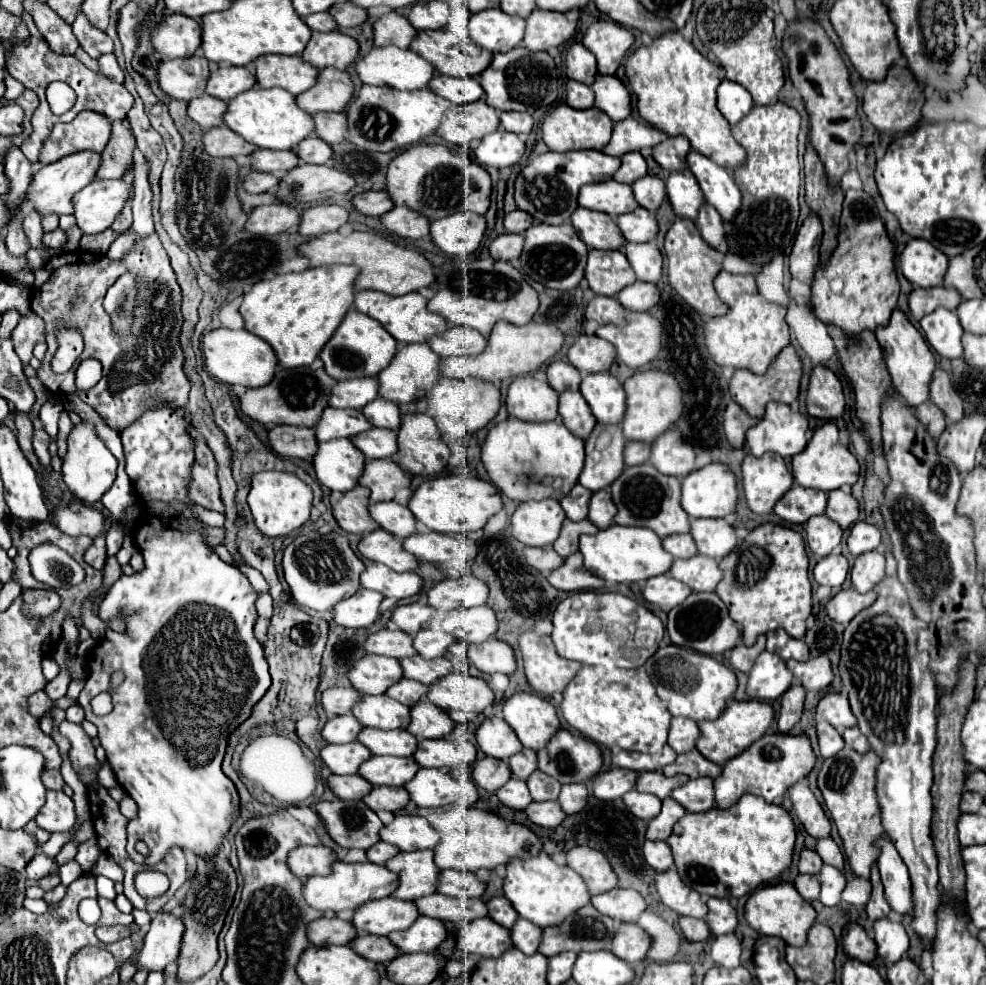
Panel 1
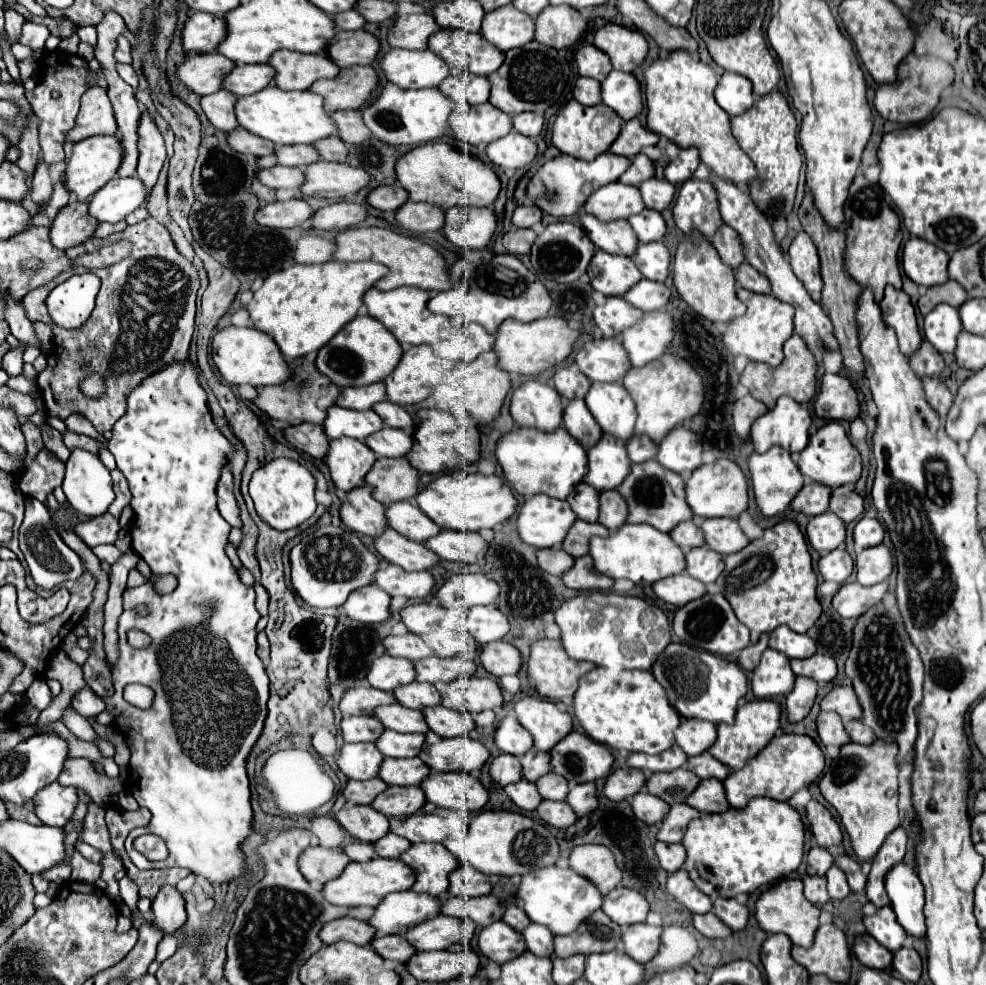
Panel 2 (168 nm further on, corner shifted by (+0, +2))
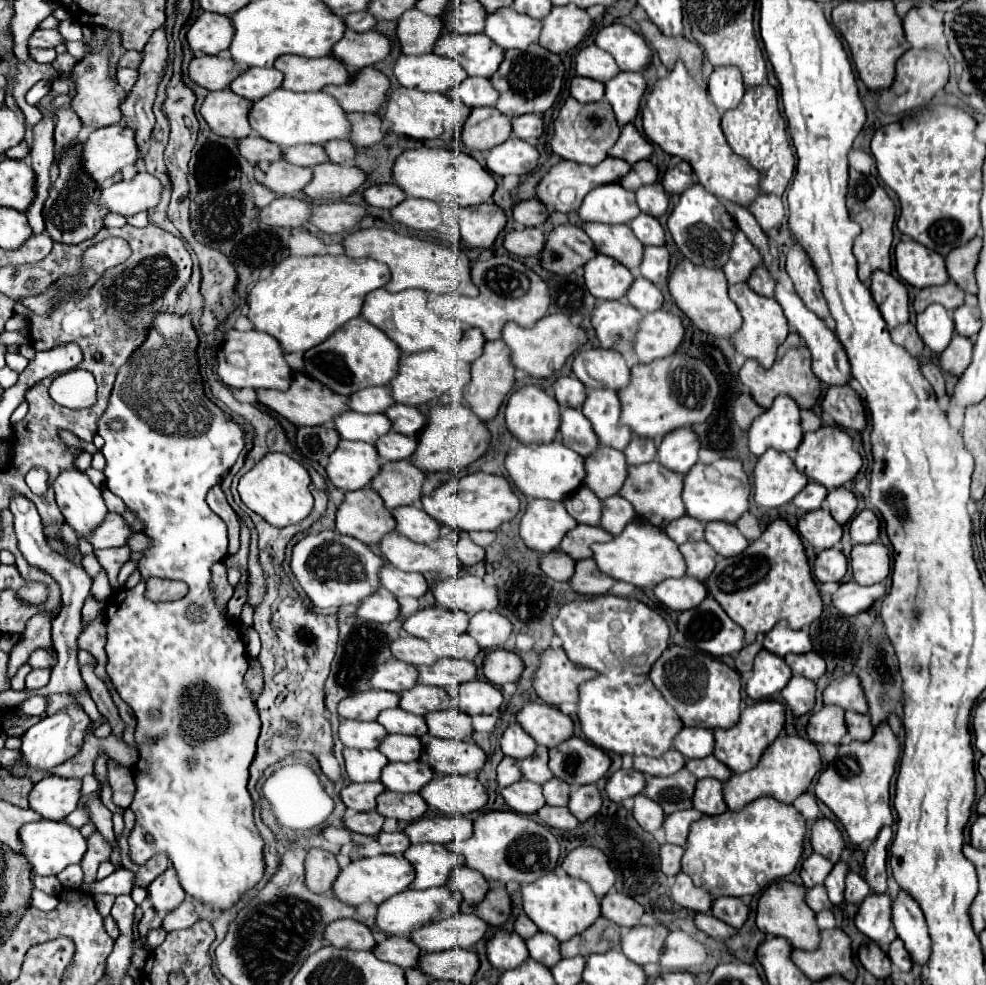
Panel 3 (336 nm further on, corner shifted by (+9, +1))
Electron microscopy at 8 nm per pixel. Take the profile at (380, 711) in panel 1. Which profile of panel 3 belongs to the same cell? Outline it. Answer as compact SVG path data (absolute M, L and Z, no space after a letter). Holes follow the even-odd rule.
M401 708L383 710L377 716L377 722L389 732L389 734L411 734L411 736L423 736L427 732L427 724L423 716L407 714Z

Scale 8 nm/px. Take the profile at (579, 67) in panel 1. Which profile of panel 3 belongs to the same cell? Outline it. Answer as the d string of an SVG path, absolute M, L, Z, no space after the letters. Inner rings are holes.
M595 44L581 48L575 62L577 62L575 70L579 76L593 78L599 82L607 82L607 80L611 80L611 76L619 74L615 60L605 50L597 48Z

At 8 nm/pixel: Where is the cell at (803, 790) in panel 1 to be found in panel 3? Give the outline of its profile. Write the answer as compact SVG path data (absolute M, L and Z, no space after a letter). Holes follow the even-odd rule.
M817 818L813 828L811 828L811 846L817 854L825 856L833 864L837 864L843 856L845 842L839 832L839 828L827 820L827 818Z

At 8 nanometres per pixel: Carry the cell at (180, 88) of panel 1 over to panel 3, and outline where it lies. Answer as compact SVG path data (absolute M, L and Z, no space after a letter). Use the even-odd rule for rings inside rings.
M199 56L189 64L189 78L201 88L223 90L239 76L241 70L235 68L233 60L223 60L219 56Z

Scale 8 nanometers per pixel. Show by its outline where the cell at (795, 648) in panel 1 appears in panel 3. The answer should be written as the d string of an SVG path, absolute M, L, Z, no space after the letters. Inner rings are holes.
M777 624L771 632L765 634L765 642L763 642L765 650L777 654L777 656L785 656L785 654L805 654L811 650L811 640L809 634L805 630L791 630L787 628L787 624Z

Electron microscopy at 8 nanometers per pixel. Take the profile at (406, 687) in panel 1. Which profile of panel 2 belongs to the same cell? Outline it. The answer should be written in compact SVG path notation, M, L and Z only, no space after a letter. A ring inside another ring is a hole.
M408 683L398 689L394 689L394 695L400 705L408 709L426 709L426 707L436 707L440 705L440 693L432 683Z

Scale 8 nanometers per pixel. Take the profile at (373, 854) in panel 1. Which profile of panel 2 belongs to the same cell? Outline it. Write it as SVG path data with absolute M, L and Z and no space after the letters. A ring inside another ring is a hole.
M394 833L384 835L382 839L376 841L376 851L380 857L388 857L388 859L398 859L412 843L404 837L398 837Z

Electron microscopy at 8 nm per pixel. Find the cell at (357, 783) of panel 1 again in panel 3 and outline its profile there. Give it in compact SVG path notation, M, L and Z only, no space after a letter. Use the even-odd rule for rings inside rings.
M377 780L373 784L347 784L341 790L341 800L347 808L357 812L367 812L375 808L375 798L385 790L385 786Z

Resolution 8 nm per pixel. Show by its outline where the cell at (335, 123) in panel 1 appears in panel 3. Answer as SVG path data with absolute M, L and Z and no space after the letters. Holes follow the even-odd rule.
M347 114L351 124L349 140L353 146L373 146L383 138L381 118L377 114Z

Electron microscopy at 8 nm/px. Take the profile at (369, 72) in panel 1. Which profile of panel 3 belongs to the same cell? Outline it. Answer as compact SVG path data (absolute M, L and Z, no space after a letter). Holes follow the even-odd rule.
M433 52L419 56L401 54L393 64L393 74L401 86L421 92L447 92L467 78L467 72L455 60Z

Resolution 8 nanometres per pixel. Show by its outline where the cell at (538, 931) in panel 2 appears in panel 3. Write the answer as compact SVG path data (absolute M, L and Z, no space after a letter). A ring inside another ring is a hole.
M537 932L529 940L525 940L525 944L527 944L527 950L529 950L531 958L537 960L537 962L543 962L549 968L561 960L559 940L555 936L551 936L551 934Z

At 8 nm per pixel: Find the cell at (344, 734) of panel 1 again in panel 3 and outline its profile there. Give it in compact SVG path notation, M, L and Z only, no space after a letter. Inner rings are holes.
M343 720L339 726L339 740L347 748L377 748L387 730L377 722Z

